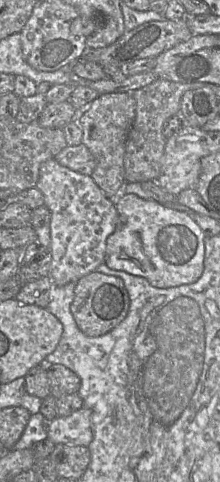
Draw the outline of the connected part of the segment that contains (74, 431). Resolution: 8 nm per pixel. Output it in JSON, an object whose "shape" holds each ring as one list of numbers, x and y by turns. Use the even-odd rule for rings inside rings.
{"shape":[[83,406,71,415,57,415,48,424,48,438,57,444,88,446,93,440,92,411]]}

